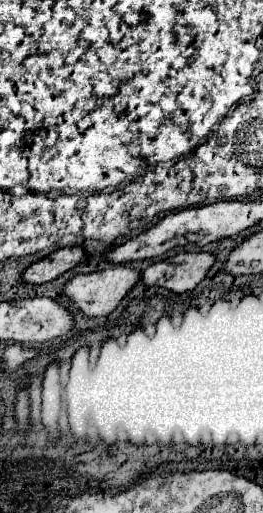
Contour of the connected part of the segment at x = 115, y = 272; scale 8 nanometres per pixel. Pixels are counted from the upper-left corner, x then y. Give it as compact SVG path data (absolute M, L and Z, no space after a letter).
M117 265L89 275L77 275L65 285L63 291L83 315L101 317L117 309L121 299L135 287L139 277L139 269Z

